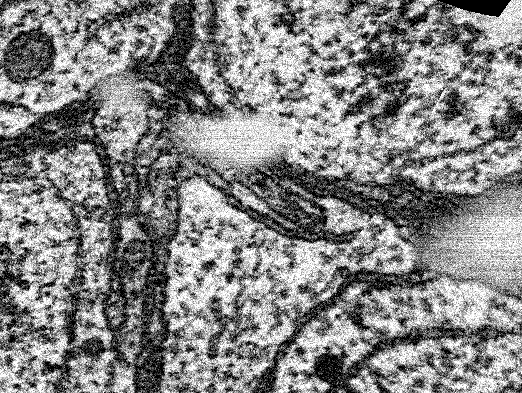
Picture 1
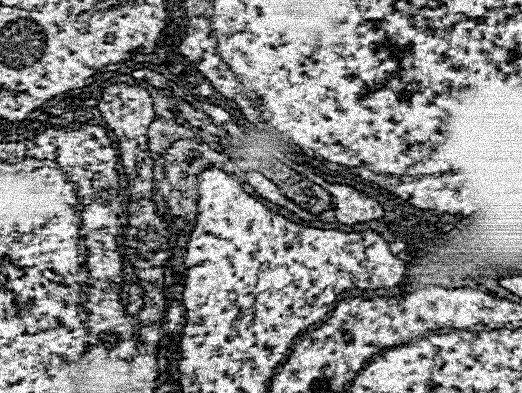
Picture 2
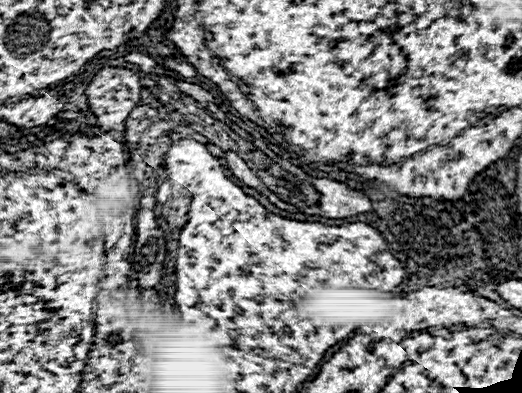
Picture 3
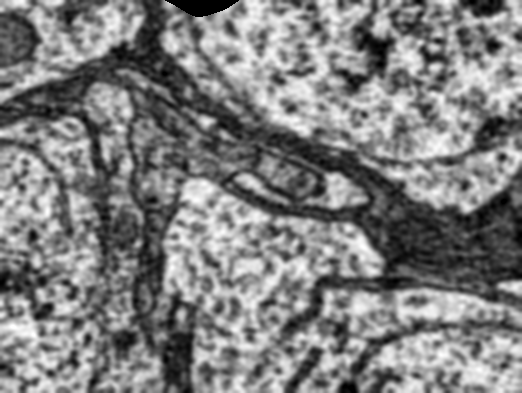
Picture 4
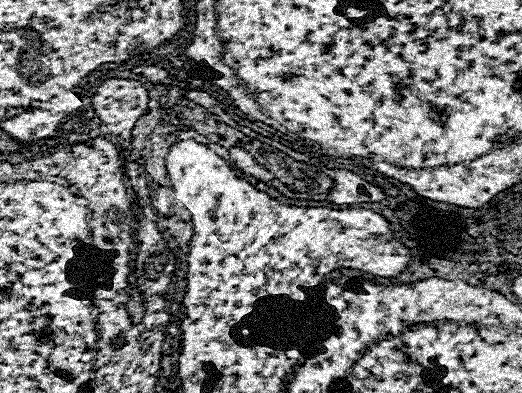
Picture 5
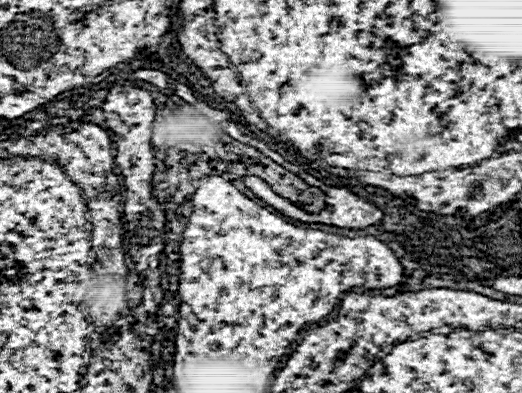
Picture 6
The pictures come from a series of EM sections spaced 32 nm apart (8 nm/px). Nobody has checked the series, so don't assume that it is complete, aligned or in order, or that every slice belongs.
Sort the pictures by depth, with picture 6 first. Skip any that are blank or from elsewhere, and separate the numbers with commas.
6, 4, 2, 1, 3, 5

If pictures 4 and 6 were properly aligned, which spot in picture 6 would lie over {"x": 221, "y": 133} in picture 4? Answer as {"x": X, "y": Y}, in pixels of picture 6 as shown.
{"x": 229, "y": 130}

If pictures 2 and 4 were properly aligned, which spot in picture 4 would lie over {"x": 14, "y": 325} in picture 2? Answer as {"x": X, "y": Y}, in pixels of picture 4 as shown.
{"x": 31, "y": 326}

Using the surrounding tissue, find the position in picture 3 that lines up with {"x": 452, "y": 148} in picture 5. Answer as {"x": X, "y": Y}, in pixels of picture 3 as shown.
{"x": 434, "y": 127}

